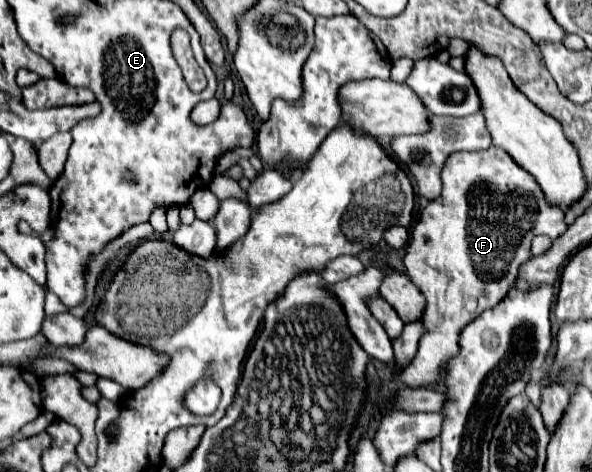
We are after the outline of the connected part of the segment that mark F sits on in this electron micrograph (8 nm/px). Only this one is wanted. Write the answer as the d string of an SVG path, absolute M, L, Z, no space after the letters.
M495 145L485 151L451 153L449 161L445 161L443 165L441 177L443 193L423 209L417 225L413 227L403 259L409 279L427 299L427 307L423 313L425 333L419 341L419 351L407 365L407 369L403 369L399 375L403 387L409 389L427 387L443 379L449 357L457 355L461 329L469 325L469 321L477 319L485 309L497 305L515 285L521 265L531 259L533 237L547 235L549 239L557 239L567 229L563 221L563 211L549 205L535 179L527 171L519 169L517 163L513 163L513 159Z

